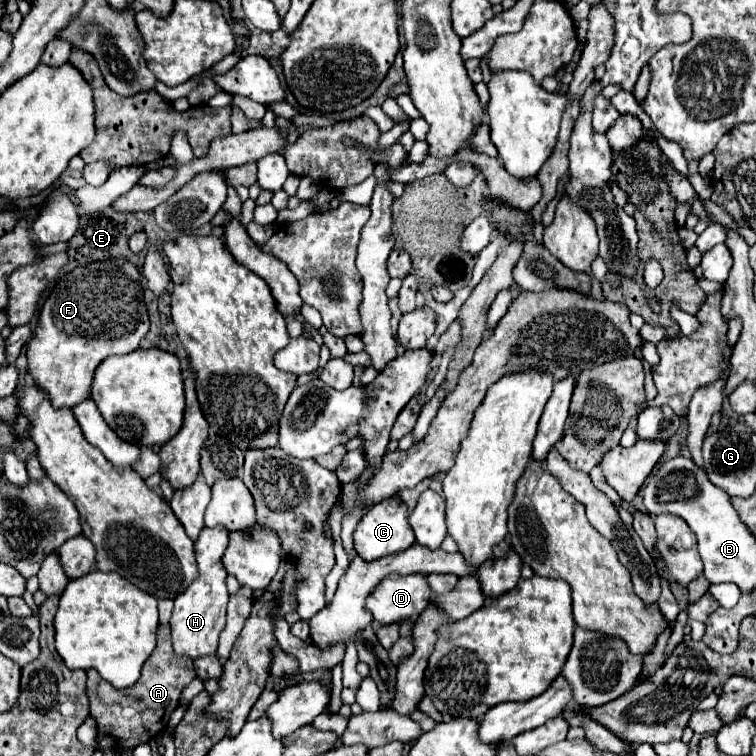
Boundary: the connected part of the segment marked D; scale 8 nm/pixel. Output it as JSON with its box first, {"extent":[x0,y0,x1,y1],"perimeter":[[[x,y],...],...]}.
{"extent":[367,574,431,624],"perimeter":[[[425,574],[397,576],[381,580],[381,586],[367,598],[367,610],[379,624],[415,620],[431,602],[431,586]]]}

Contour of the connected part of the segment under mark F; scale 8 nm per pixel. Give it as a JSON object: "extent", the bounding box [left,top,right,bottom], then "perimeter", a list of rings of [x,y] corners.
{"extent":[27,262,149,408],"perimeter":[[[91,262],[77,268],[63,278],[51,290],[45,300],[33,338],[27,344],[29,376],[37,388],[45,390],[55,408],[73,408],[91,398],[91,384],[97,366],[111,354],[129,354],[139,348],[139,342],[149,332],[149,316],[143,304],[143,278],[139,270],[127,262]]]}

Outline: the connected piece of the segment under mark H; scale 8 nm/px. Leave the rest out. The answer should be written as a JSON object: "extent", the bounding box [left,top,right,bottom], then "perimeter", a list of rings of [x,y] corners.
{"extent":[171,528,227,658],"perimeter":[[[203,528],[197,542],[195,542],[195,558],[199,566],[199,578],[175,598],[175,608],[171,616],[171,638],[173,638],[173,652],[179,658],[203,658],[209,654],[217,654],[219,634],[225,628],[225,614],[227,614],[227,586],[225,578],[227,572],[221,564],[221,556],[227,546],[227,528]]]}

